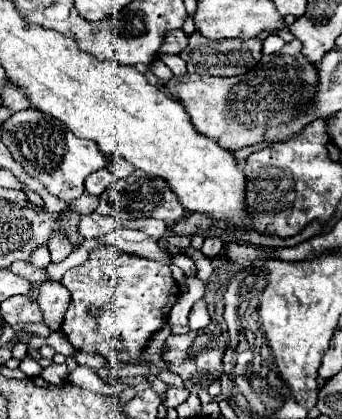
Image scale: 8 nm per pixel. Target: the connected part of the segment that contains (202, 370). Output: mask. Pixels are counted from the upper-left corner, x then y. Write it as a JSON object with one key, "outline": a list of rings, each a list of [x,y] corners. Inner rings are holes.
{"outline":[[[210,322],[206,328],[198,332],[192,330],[184,336],[168,336],[164,342],[162,360],[170,366],[172,372],[176,372],[184,380],[184,386],[190,392],[198,392],[200,388],[208,388],[214,378],[220,378],[226,342],[228,342],[228,334],[218,324]]]}

